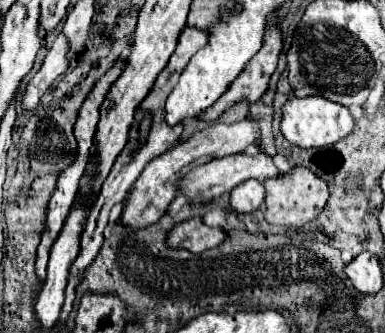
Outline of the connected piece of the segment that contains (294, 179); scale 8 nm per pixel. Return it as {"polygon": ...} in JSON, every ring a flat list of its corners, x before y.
{"polygon":[[296,166,288,172,284,172,280,178,272,178,264,182,266,188,266,200,264,200,264,218,270,224,280,224,280,226,292,226,300,228,314,220,322,208,326,206,328,200,328,186,324,180,320,180,312,170,304,166]]}

